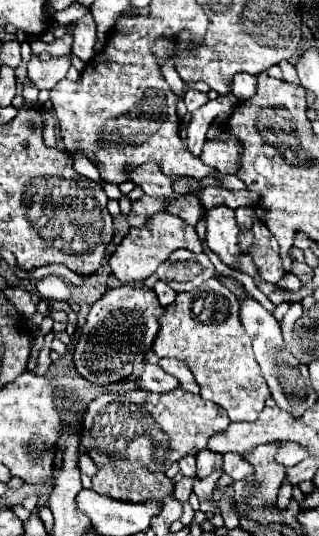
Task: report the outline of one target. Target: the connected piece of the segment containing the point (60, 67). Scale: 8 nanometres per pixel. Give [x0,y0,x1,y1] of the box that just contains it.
[28,55,70,89]

